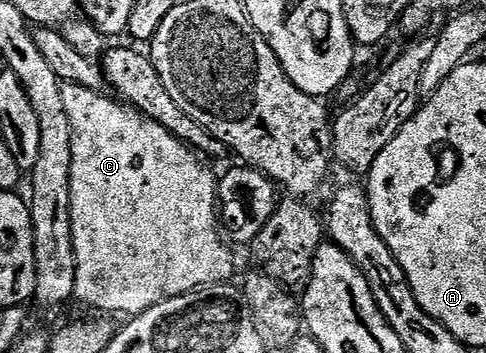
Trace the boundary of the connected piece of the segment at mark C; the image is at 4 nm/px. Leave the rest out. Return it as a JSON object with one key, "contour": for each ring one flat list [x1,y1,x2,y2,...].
{"contour":[[64,84,62,102,66,102,66,114,70,114,72,127,72,165,70,166,70,218,72,219,72,238,76,255,76,294,75,299,97,308,97,313,125,312,125,317,137,316,154,307,158,302,169,300,192,292,195,288,204,288,207,284,222,284,233,279,232,256,218,223,218,176,207,168,209,165,178,137,170,134,166,126,154,122,135,108,113,98,104,96,103,91,95,92,86,86]]}

